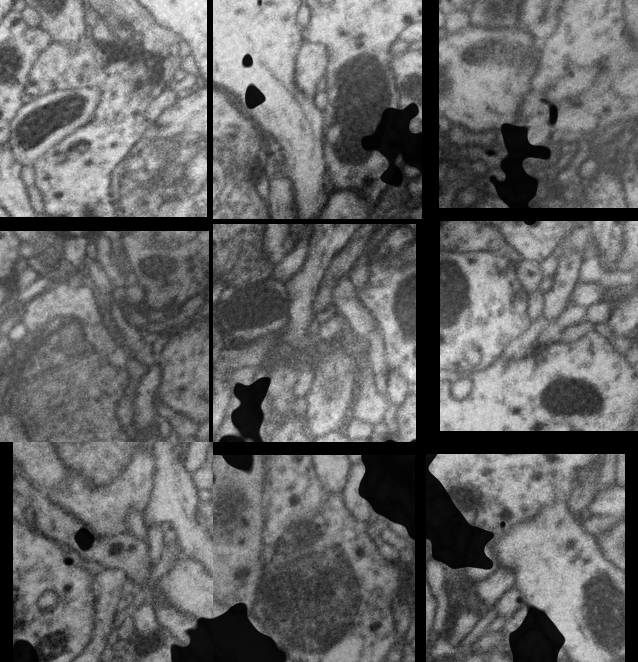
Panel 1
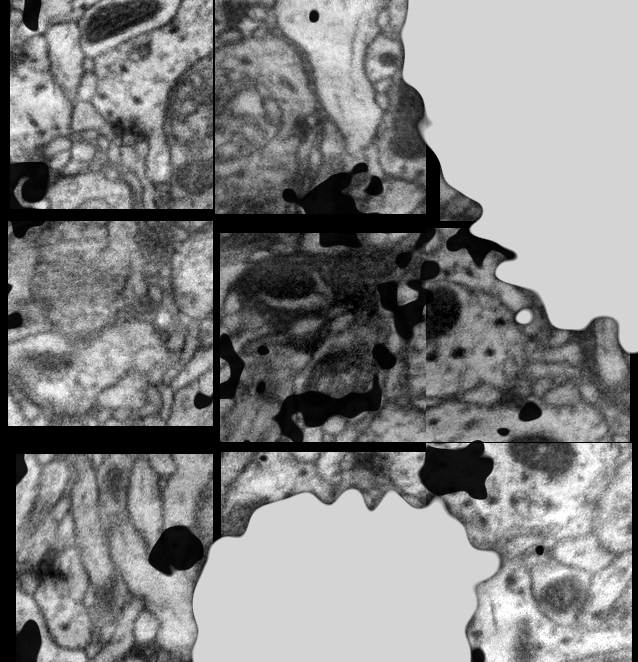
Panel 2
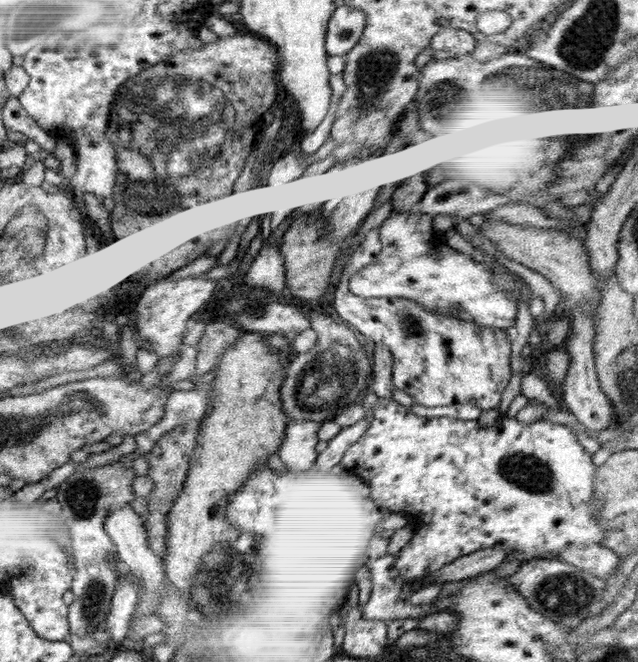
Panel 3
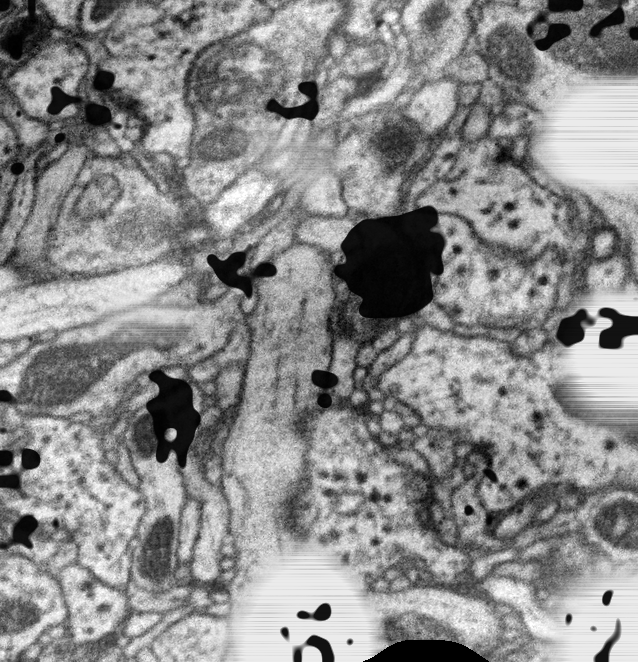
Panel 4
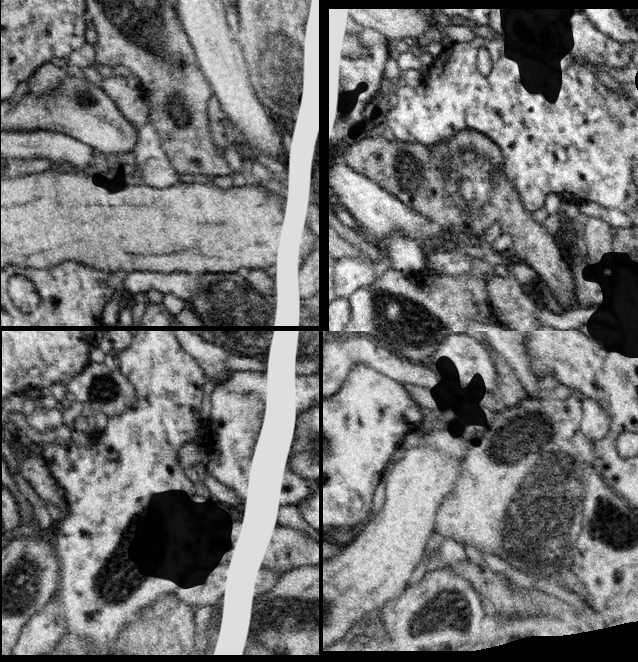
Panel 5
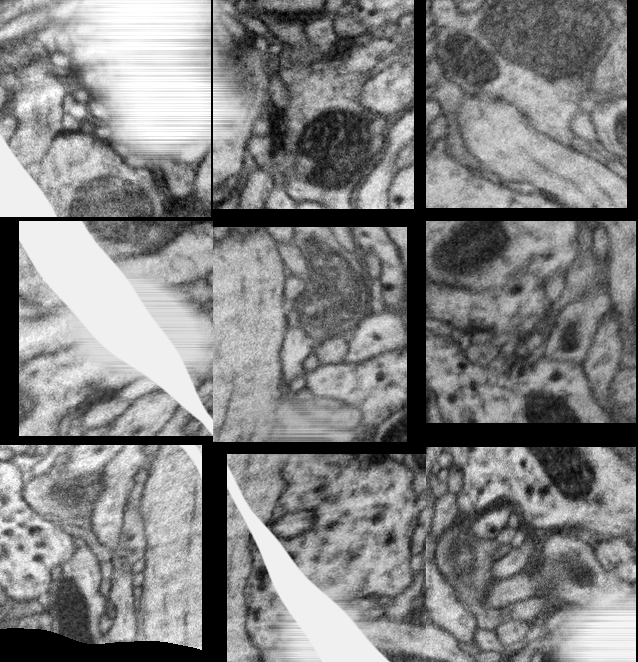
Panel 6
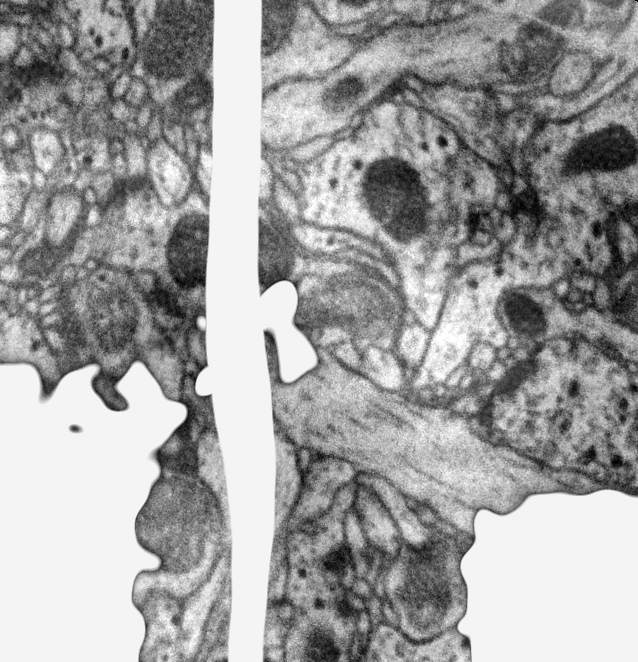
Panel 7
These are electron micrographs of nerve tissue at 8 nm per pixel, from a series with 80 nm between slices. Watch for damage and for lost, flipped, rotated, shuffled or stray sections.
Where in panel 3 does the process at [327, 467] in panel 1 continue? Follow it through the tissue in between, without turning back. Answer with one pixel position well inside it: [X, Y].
[299, 447]

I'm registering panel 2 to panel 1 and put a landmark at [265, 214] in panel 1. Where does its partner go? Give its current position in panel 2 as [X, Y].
[305, 177]

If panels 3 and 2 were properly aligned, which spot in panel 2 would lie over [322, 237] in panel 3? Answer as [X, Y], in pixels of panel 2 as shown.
[382, 207]

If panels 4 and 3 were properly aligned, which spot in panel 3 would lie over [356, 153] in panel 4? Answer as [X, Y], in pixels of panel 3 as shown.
[292, 243]

